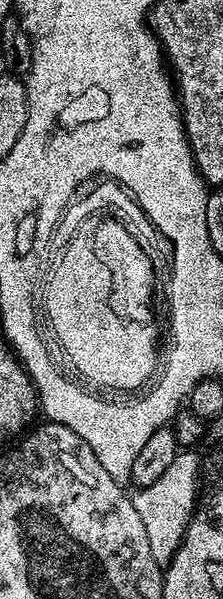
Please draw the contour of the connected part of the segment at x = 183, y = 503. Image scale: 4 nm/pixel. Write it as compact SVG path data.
M196 452L177 453L174 464L154 480L154 484L137 489L134 501L142 524L146 524L146 536L150 539L150 552L161 567L167 567L184 539L186 528L190 524L198 505L198 495L202 490L202 458L192 454Z

